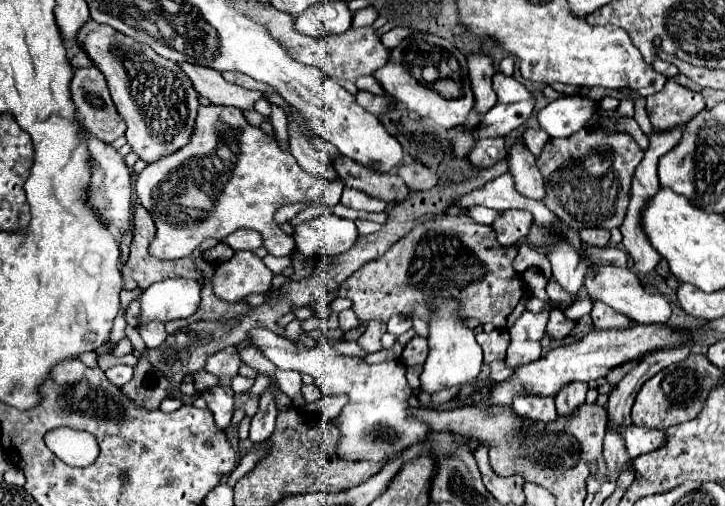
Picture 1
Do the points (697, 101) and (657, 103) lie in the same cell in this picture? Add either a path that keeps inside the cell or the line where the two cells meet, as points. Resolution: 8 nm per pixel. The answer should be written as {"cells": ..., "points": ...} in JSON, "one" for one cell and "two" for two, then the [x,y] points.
{"cells":"one","points":[[697,102]]}

